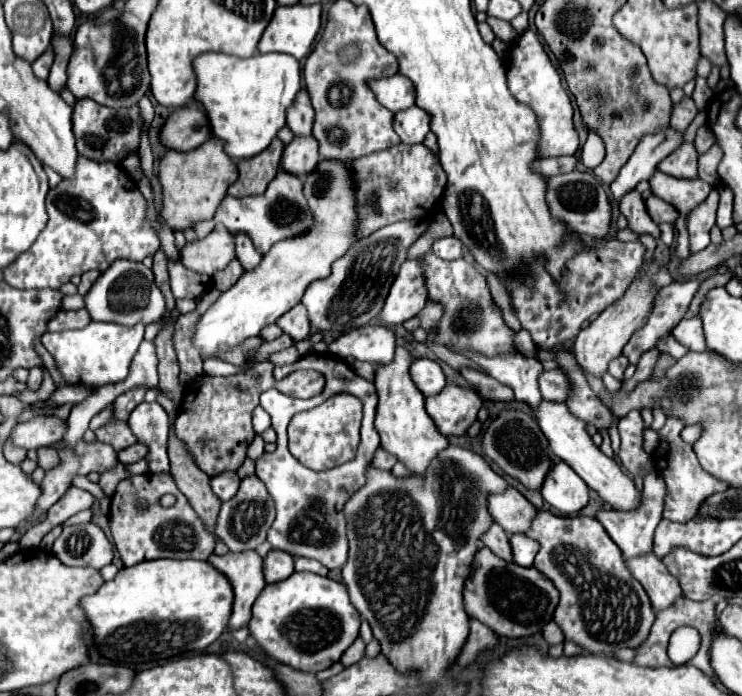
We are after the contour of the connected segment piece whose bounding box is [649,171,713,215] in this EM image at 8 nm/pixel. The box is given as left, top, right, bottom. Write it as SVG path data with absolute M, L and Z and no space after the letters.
M655 171L655 175L651 175L649 185L657 197L675 205L683 215L695 209L713 191L713 185L701 179L675 179L671 175L663 175L661 171Z

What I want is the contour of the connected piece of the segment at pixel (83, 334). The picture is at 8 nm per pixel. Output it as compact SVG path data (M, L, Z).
M91 321L85 329L77 331L61 331L61 333L45 333L41 337L43 347L53 355L59 371L67 379L67 383L85 383L85 385L105 385L123 381L129 375L129 365L133 355L143 341L145 325L123 327L117 323L95 323Z

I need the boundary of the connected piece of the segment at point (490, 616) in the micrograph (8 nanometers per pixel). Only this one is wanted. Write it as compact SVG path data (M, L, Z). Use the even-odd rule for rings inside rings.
M481 547L479 553L475 555L473 561L473 573L465 583L465 609L471 617L479 619L481 623L485 623L487 627L491 627L497 635L501 637L529 637L535 633L541 633L543 627L553 621L553 611L559 603L559 591L555 589L555 585L551 585L551 581L539 573L533 567L519 567L513 563L507 563L503 559L499 559L493 551L489 551L487 547Z

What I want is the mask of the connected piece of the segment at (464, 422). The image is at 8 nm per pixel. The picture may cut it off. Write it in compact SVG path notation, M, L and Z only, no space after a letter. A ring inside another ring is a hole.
M449 383L441 393L425 401L427 413L445 437L461 437L477 421L477 413L483 407L483 399L471 387L459 387Z

